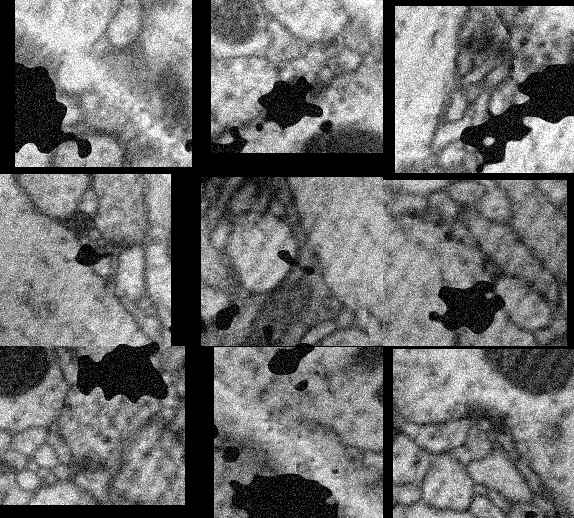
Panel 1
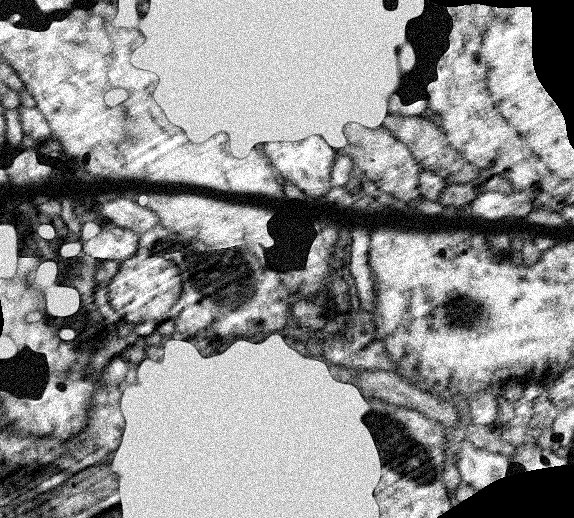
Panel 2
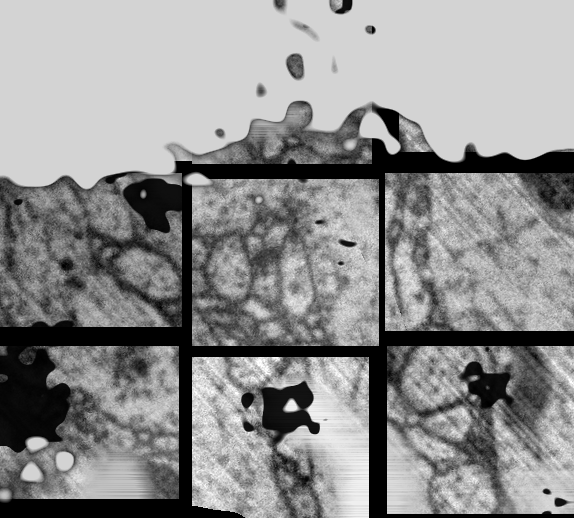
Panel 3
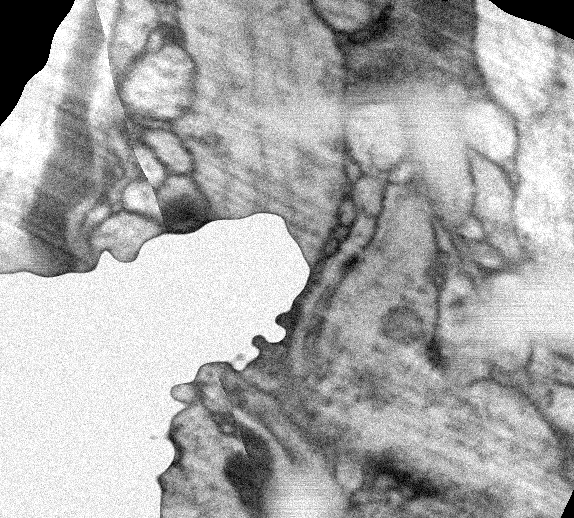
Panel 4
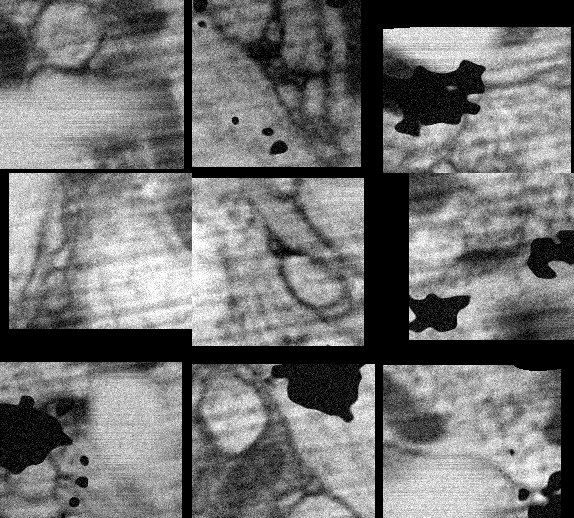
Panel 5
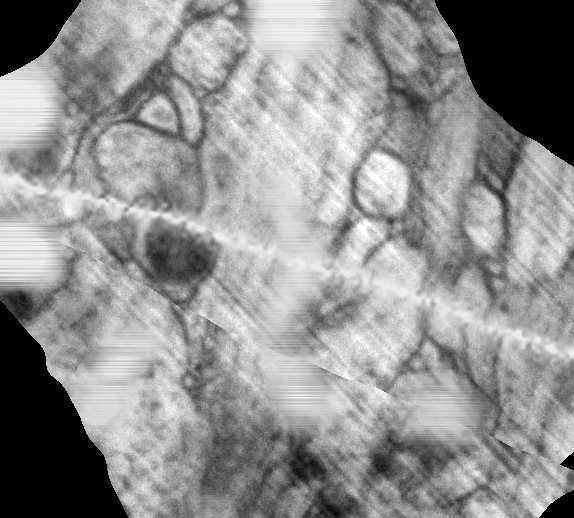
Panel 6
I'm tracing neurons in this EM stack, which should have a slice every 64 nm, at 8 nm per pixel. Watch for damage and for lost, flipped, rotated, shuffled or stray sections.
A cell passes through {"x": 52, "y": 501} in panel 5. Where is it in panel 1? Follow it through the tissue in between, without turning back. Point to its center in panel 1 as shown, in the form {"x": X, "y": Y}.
{"x": 419, "y": 517}

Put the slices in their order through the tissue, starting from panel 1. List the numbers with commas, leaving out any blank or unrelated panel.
1, 5, 2, 4, 3, 6

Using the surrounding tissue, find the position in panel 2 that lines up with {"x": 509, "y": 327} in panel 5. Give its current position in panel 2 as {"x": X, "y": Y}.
{"x": 500, "y": 314}

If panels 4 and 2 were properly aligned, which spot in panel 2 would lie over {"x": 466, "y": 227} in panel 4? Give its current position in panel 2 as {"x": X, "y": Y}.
{"x": 419, "y": 185}

